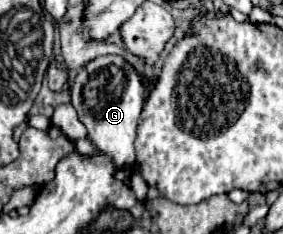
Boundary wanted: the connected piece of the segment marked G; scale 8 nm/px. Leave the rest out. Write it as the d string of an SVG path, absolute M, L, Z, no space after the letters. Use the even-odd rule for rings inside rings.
M118 55L96 57L72 77L70 83L70 103L78 113L78 119L88 129L88 139L96 151L108 155L118 167L132 165L134 157L134 139L140 111L146 101L146 87L136 75L134 67L128 65Z

